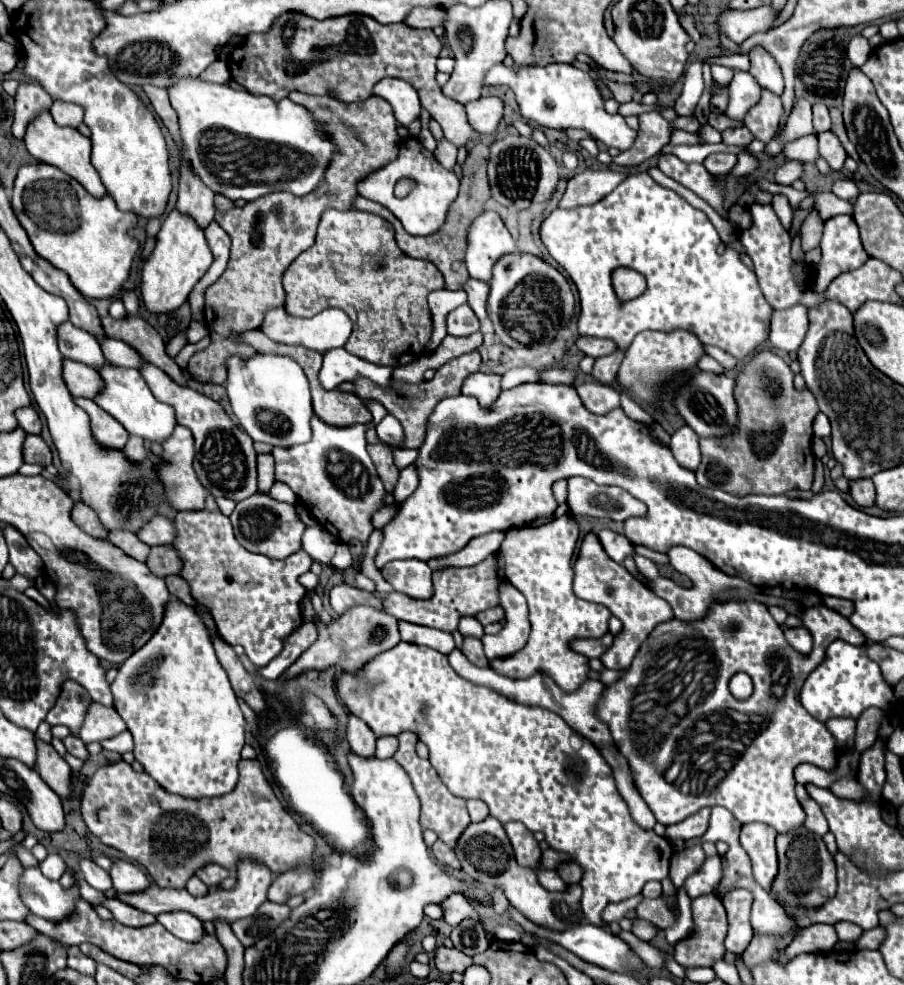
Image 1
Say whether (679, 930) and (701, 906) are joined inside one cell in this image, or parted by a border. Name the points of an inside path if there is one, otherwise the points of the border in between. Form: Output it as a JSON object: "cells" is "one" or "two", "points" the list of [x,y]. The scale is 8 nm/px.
{"cells":"two","points":[[673,946],[676,943],[678,943],[678,941],[684,940],[686,937],[691,936],[692,929],[694,929],[694,919],[692,919],[692,900]]}

